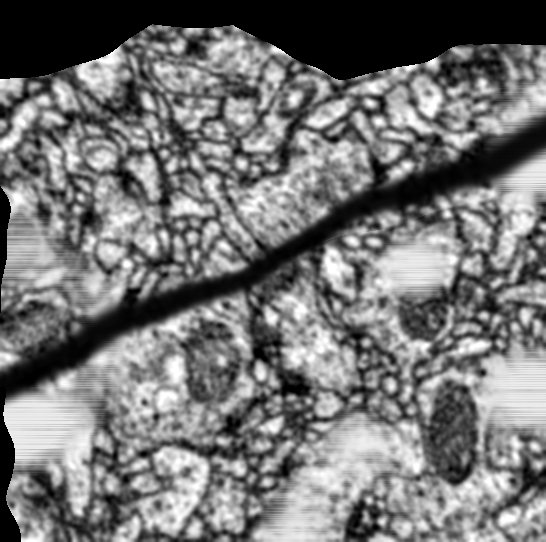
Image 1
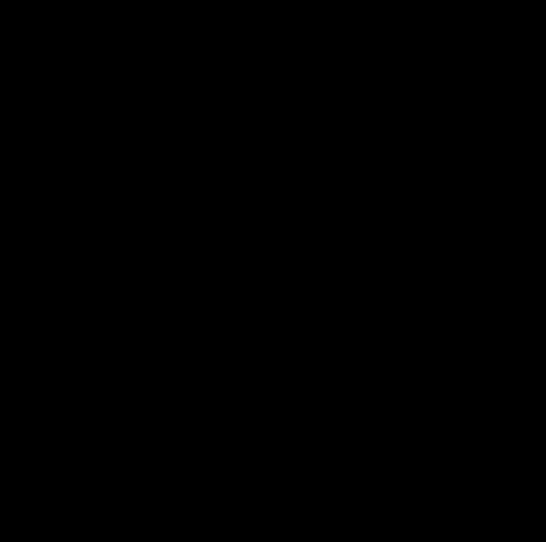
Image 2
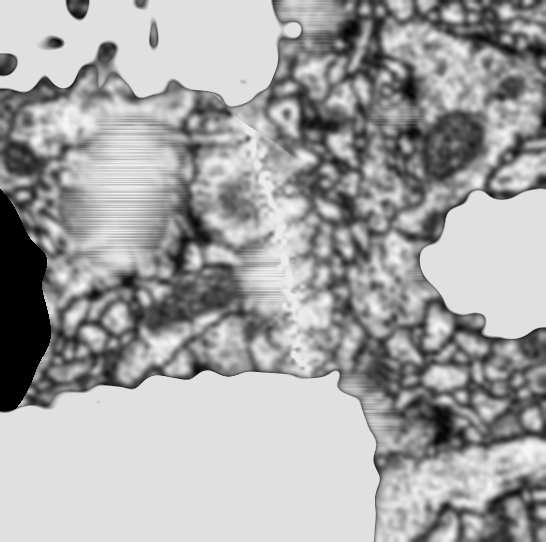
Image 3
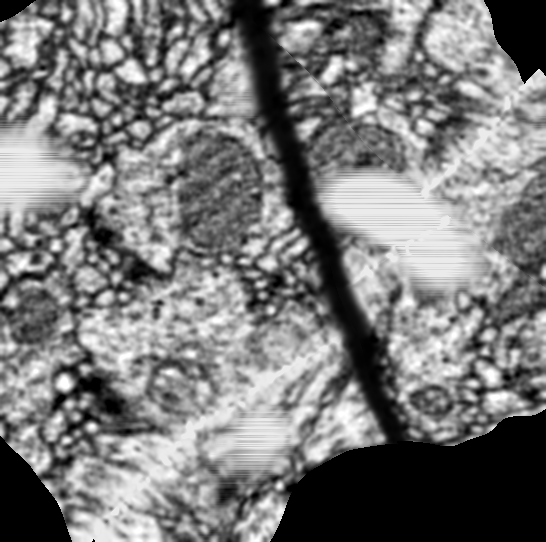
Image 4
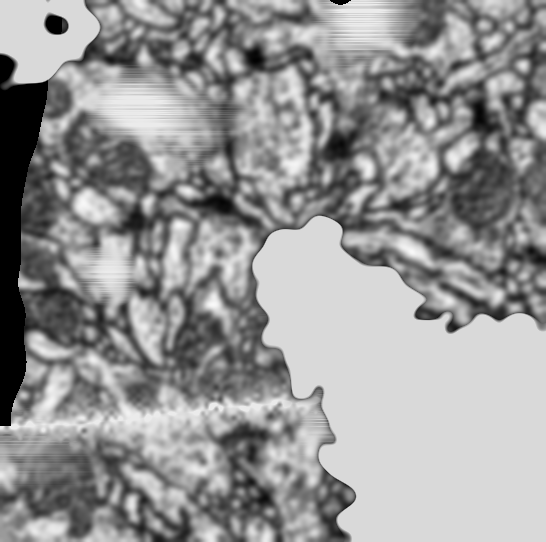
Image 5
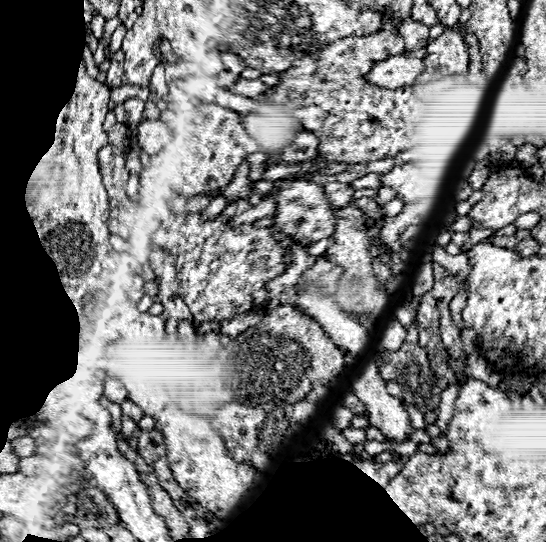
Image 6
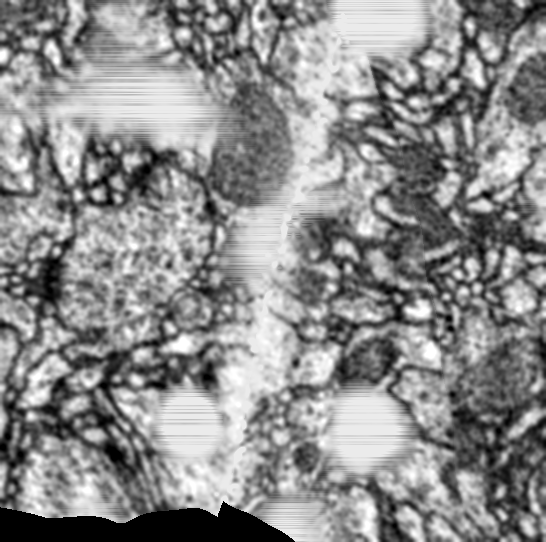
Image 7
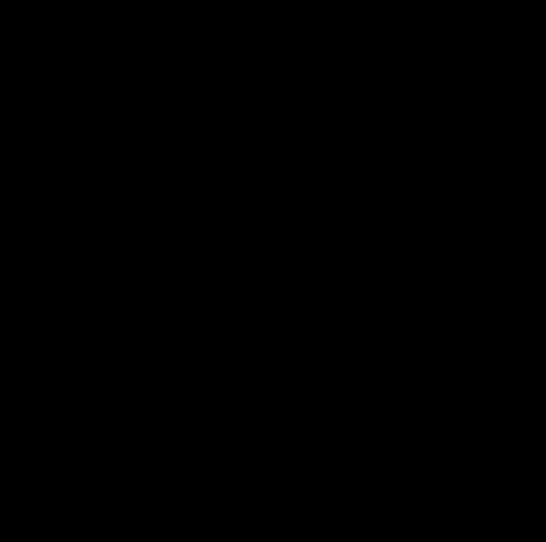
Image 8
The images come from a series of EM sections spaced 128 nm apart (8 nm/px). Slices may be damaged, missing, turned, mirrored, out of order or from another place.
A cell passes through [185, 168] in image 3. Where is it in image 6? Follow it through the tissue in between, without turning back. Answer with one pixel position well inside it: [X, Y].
[174, 307]

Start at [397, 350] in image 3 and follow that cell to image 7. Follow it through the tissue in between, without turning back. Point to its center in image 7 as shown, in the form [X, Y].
[450, 188]

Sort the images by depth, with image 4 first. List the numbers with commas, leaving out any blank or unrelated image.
4, 7, 1, 5, 6, 3

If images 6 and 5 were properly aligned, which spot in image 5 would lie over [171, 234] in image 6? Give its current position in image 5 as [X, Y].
[340, 131]

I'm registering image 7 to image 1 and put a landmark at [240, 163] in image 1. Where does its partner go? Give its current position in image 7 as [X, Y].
[294, 1]

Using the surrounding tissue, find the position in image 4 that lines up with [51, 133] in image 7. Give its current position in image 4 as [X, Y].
[31, 288]

